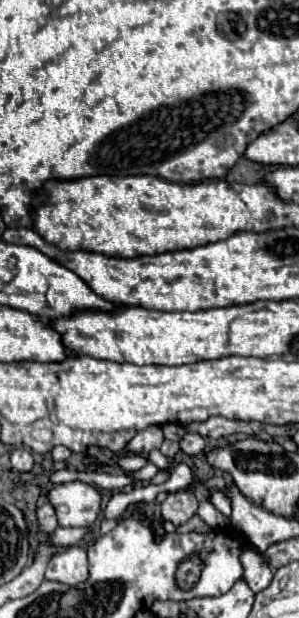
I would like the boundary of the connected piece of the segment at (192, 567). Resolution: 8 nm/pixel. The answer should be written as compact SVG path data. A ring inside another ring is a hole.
M187 560L177 570L177 584L179 584L180 588L188 590L195 585L200 574L201 564L197 564L197 560Z

